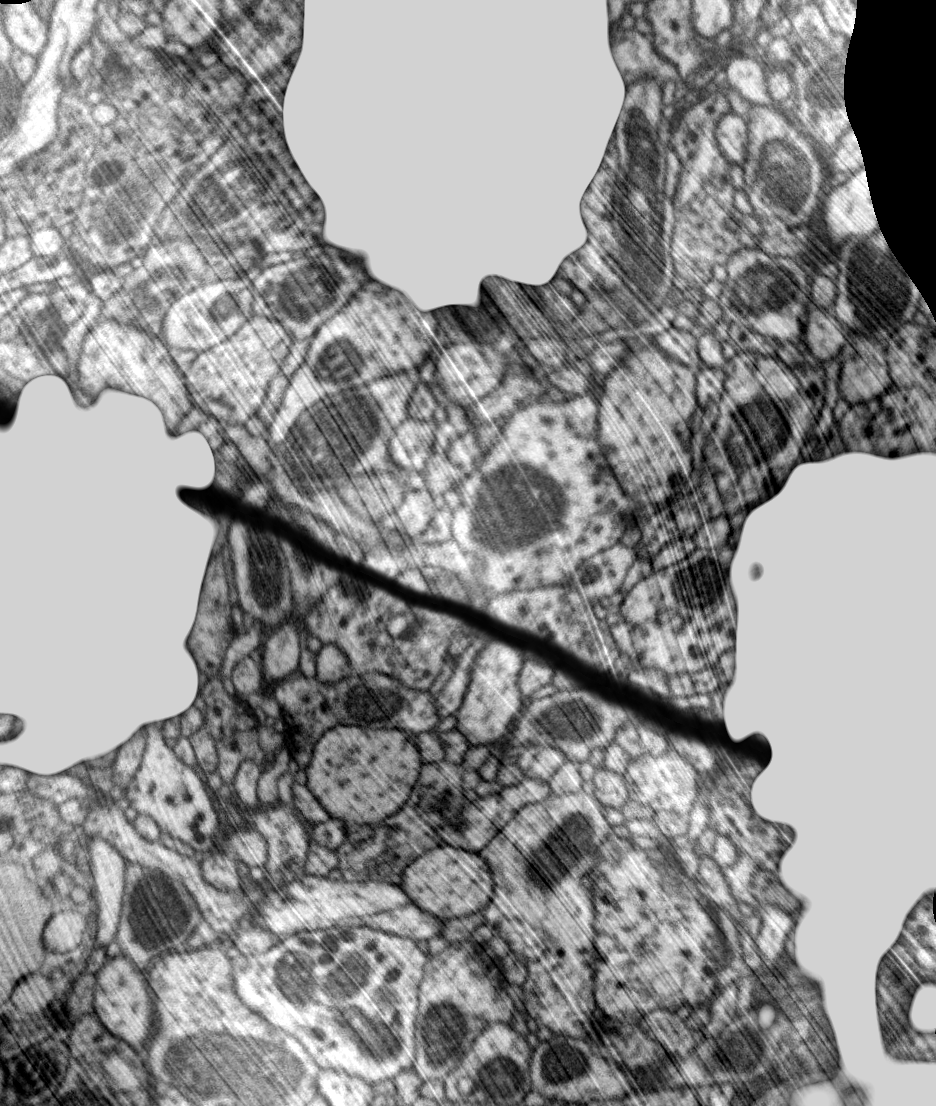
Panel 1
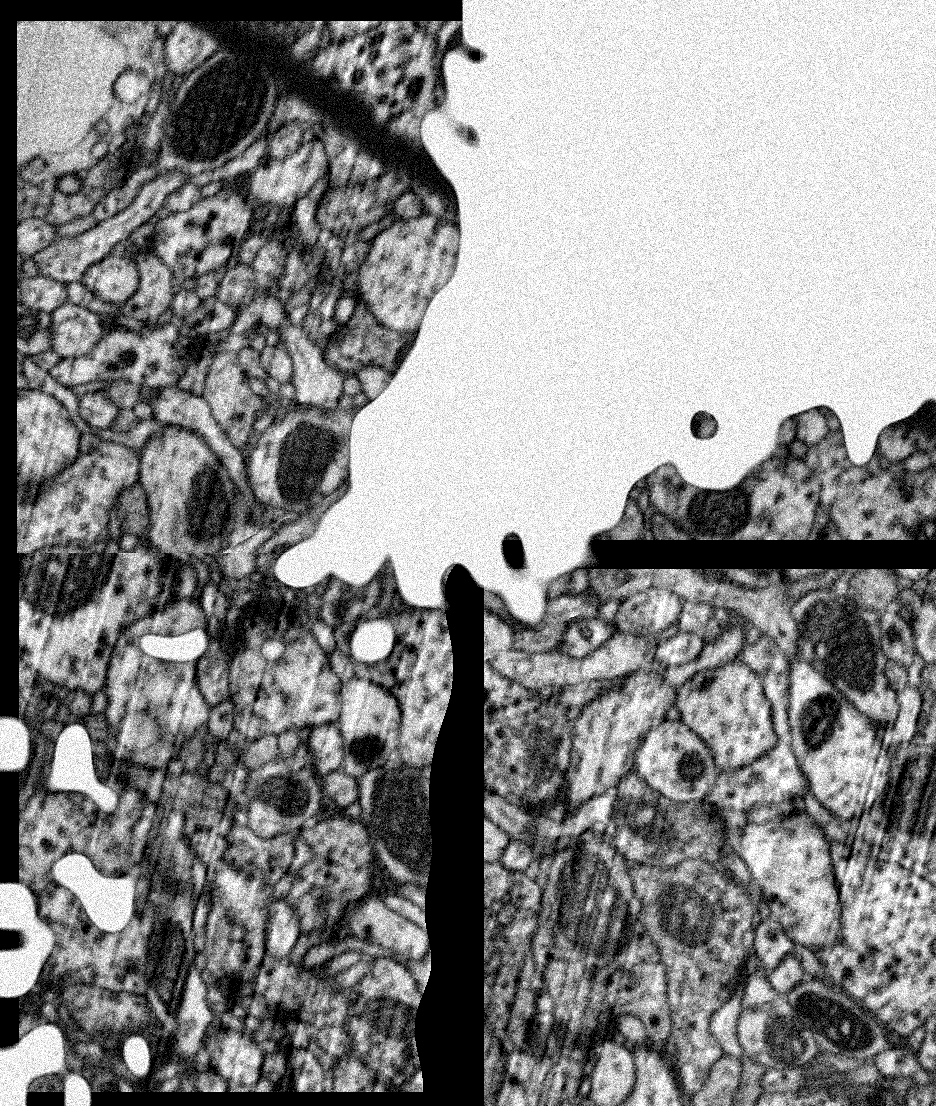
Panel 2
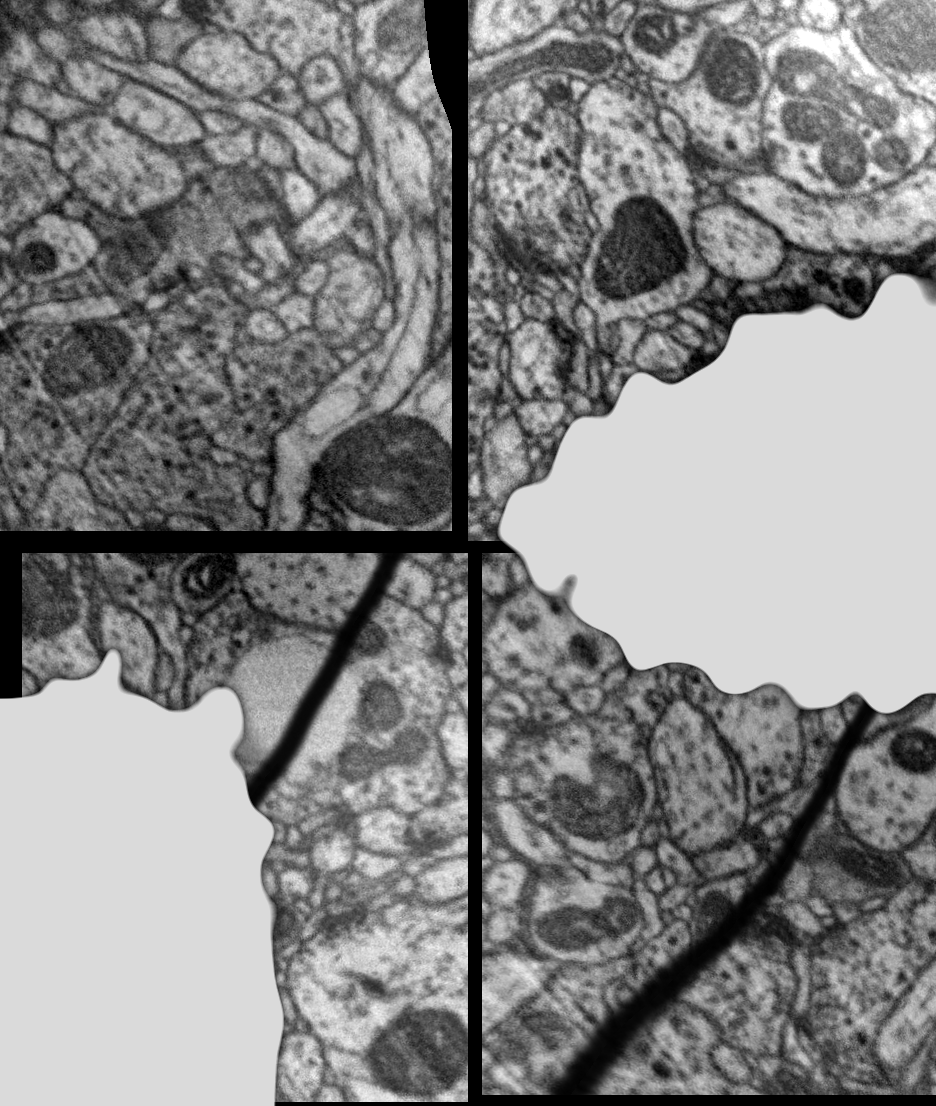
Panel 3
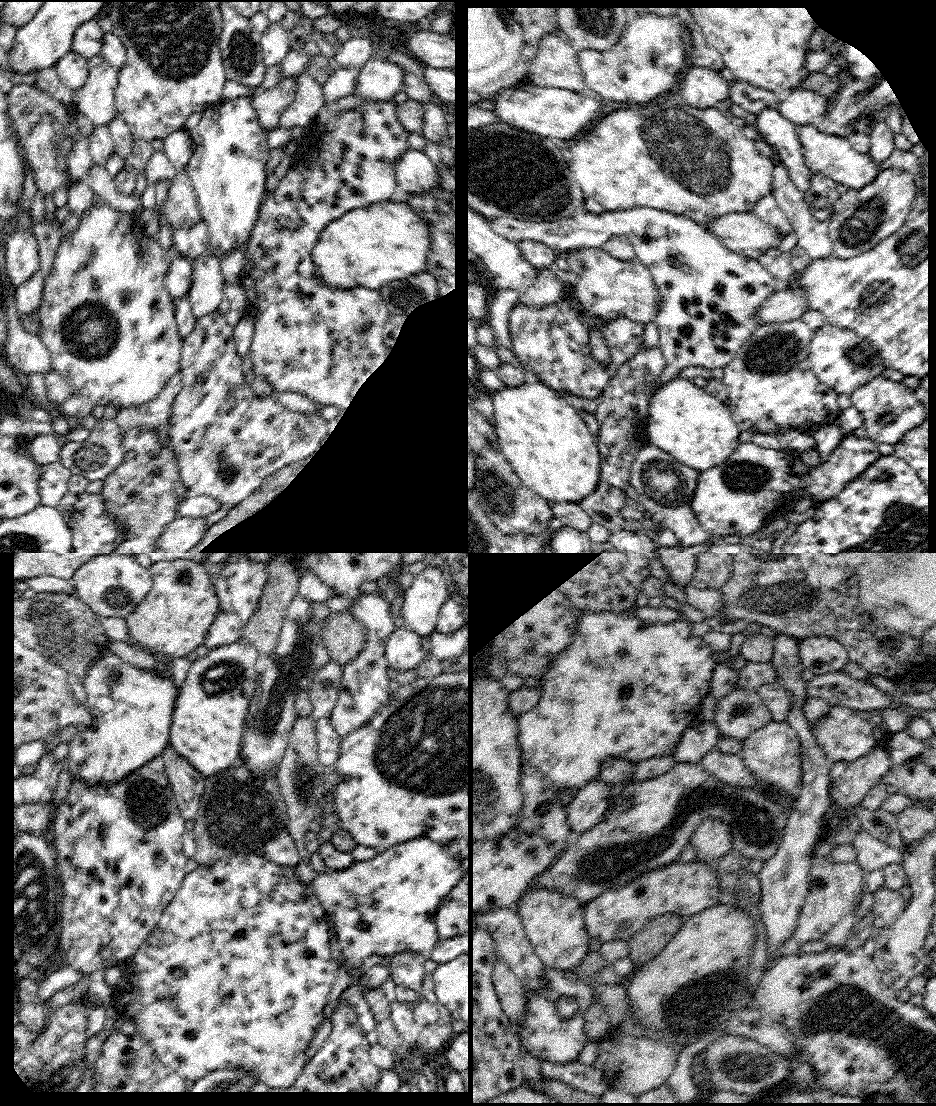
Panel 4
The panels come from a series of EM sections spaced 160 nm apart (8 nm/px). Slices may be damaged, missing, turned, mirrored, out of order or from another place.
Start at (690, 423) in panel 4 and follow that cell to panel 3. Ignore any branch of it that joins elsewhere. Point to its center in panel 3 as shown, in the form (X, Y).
(732, 241)

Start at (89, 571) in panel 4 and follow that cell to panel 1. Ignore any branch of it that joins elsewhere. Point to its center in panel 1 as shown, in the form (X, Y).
(206, 315)

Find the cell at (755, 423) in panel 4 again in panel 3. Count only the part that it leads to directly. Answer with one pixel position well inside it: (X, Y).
(721, 109)

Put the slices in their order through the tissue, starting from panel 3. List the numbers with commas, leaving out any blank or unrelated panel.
3, 1, 2, 4

